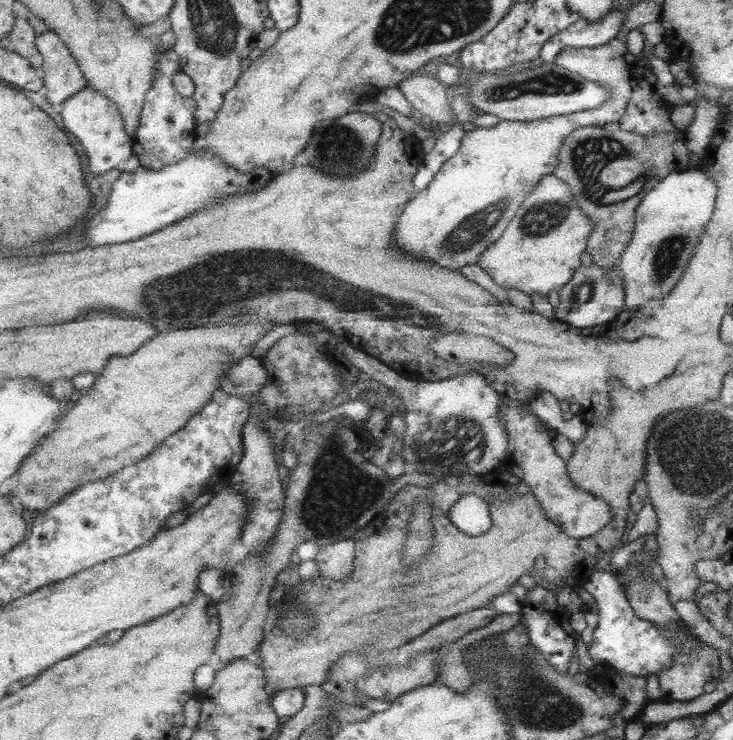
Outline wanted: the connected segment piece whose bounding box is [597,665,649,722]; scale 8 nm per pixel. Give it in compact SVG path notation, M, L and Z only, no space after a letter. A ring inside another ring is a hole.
M606 665L601 674L601 682L597 685L605 694L613 695L622 702L622 710L619 713L626 722L638 717L642 708L649 702L645 692L646 679L643 676L618 674L614 668Z

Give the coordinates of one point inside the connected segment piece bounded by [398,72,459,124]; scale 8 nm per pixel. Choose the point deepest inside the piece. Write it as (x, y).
(427, 93)

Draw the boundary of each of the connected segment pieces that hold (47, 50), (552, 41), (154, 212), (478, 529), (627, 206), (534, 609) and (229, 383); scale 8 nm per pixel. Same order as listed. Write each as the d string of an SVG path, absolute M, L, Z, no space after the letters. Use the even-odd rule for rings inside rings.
M49 30L37 35L36 45L40 53L44 56L44 68L41 74L45 82L45 88L47 88L46 97L54 106L63 105L63 103L73 97L74 94L80 93L81 90L87 88L90 82L83 74L79 61L75 58L75 55L71 52L67 43L63 42L63 39L58 34Z
M619 1L613 11L609 11L594 21L579 18L565 30L560 30L548 38L541 45L538 62L553 63L560 48L599 46L605 44L609 39L615 39L626 17L627 8L623 4L623 1Z
M199 151L190 155L181 162L163 167L161 170L151 170L141 165L135 172L122 173L114 184L112 196L109 197L107 208L93 216L87 226L86 246L99 246L131 242L158 232L167 226L179 222L183 218L193 216L198 210L212 208L232 194L245 194L263 188L272 179L263 174L262 170L253 170L250 173L240 173L234 166L225 162L213 151Z
M463 496L450 510L450 519L471 536L481 536L492 527L492 514L489 503L480 496Z
M604 125L579 127L567 136L558 150L558 164L555 165L552 174L569 187L575 202L594 224L585 250L591 256L592 264L604 270L613 268L619 272L617 260L632 237L634 210L639 201L669 172L689 166L694 160L696 156L690 153L681 135L676 132L658 133L647 137L618 127L611 127L609 130L608 125Z
M538 581L533 588L527 590L526 597L522 600L520 614L522 618L519 622L527 627L529 636L531 637L531 644L551 666L554 666L555 670L566 672L567 664L571 660L571 654L575 650L575 640L577 640L577 636L580 636L580 634L571 632L571 628L567 626L569 616L565 616L565 610L560 605L557 606L555 604L553 592L549 594L547 590L539 588Z
M245 357L231 370L229 380L222 382L225 392L235 397L243 398L250 404L251 398L263 390L263 386L269 381L268 372L257 357Z

